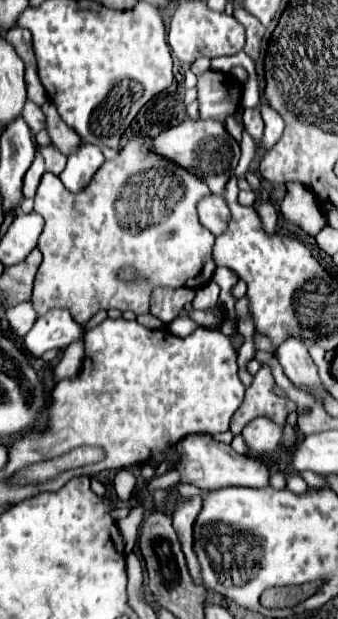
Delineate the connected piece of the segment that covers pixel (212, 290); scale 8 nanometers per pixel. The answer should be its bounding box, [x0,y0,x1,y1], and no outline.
[193,280,219,310]

